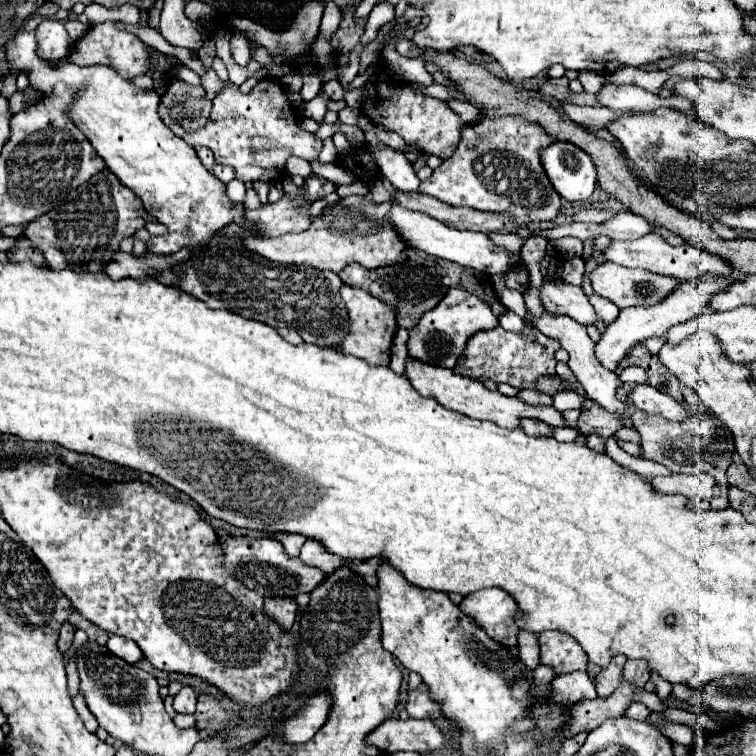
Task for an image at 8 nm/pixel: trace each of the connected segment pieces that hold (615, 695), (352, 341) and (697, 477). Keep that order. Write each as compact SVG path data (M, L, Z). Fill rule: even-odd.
M622 678L620 686L610 696L576 702L572 706L572 728L576 728L576 734L590 732L608 718L624 716L626 708L632 702L642 702L652 712L662 712L662 706L658 700L660 700L658 696L650 696L646 690L640 690L634 682Z
M342 286L340 288L342 302L348 310L348 332L342 338L342 342L332 344L328 348L336 348L342 354L352 354L360 356L364 360L370 360L374 366L388 366L390 364L390 346L392 338L398 330L396 318L392 316L392 308L388 308L382 300L374 298L372 294L364 292L362 288L352 288L352 286Z
M672 474L654 476L650 486L658 494L682 494L688 498L688 506L694 510L710 510L714 478L708 474Z

